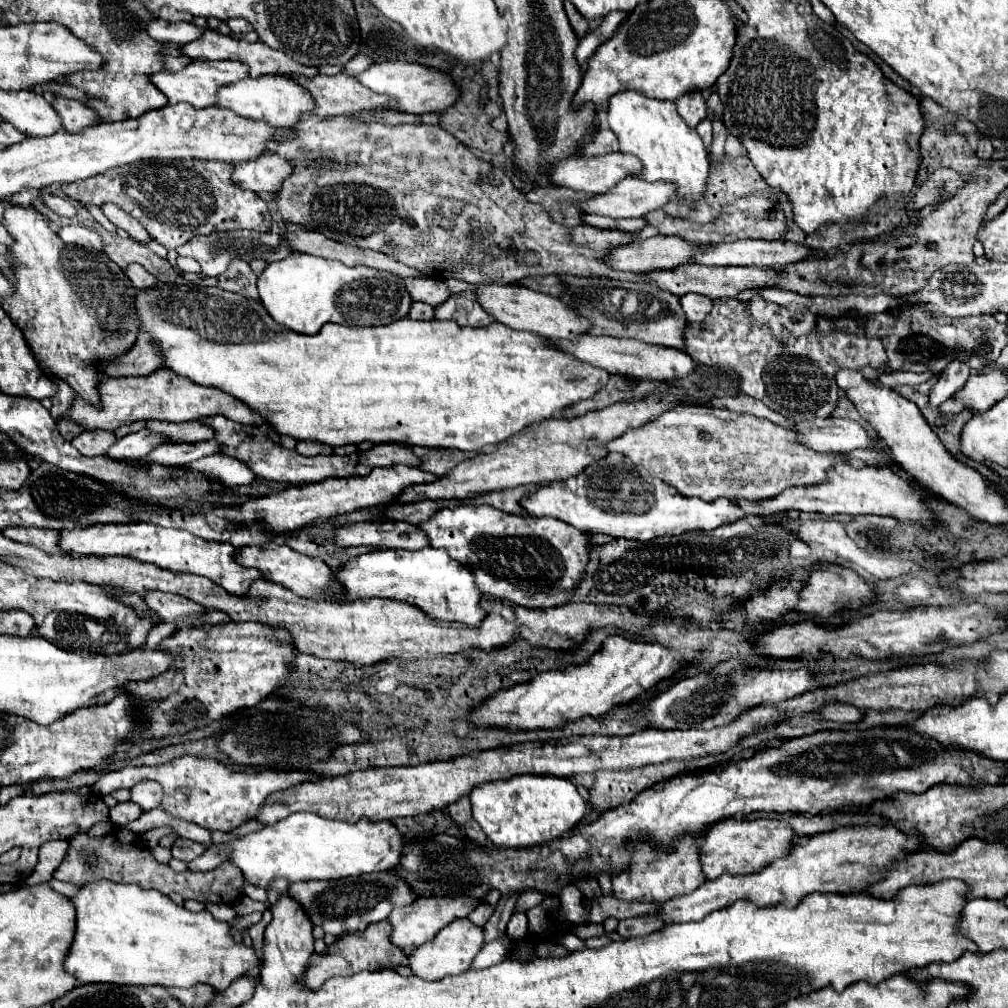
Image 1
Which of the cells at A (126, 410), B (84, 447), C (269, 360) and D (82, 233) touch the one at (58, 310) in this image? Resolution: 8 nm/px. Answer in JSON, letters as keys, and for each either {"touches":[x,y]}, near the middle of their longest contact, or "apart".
{"A":{"touches":[99,397]},"B":"apart","C":{"touches":[136,310]},"D":{"touches":[63,240]}}

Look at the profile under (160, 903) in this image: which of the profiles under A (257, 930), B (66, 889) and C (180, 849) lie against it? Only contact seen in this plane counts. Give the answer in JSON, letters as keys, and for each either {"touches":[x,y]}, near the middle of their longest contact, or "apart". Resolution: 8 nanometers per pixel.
{"A":{"touches":[255,949]},"B":{"touches":[75,894]},"C":"apart"}

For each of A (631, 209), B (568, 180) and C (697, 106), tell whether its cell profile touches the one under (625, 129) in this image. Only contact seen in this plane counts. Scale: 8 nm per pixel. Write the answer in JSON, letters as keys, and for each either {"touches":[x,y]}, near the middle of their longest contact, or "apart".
{"A":{"touches":[660,181]},"B":{"touches":[637,158]},"C":{"touches":[681,116]}}

